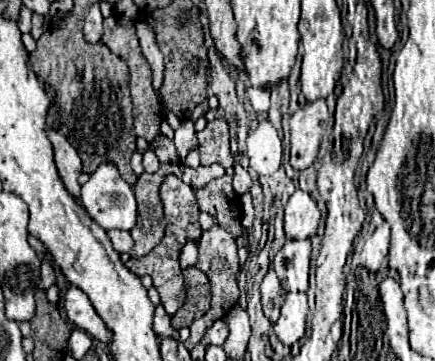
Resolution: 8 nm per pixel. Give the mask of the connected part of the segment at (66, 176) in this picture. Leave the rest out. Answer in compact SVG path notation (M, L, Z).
M49 130L49 140L53 144L55 150L55 166L59 170L59 176L67 188L67 192L81 202L81 186L77 182L79 174L81 174L81 158L77 154L77 150L67 142L67 138L55 130Z

